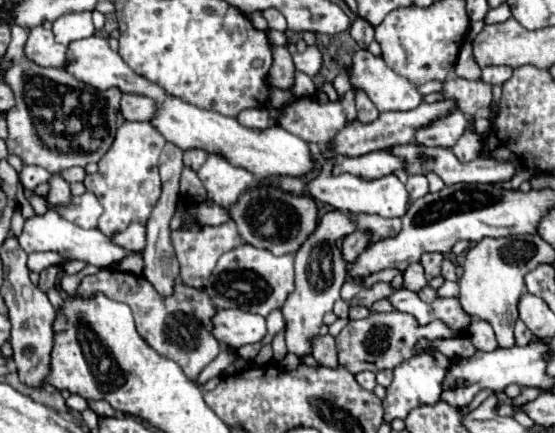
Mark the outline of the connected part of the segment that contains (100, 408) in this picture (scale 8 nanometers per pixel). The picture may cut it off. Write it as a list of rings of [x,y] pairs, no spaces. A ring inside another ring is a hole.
[[[90,400],[88,406],[90,406],[96,414],[100,414],[100,416],[114,416],[112,406],[110,406],[108,402],[104,402],[104,400]]]

